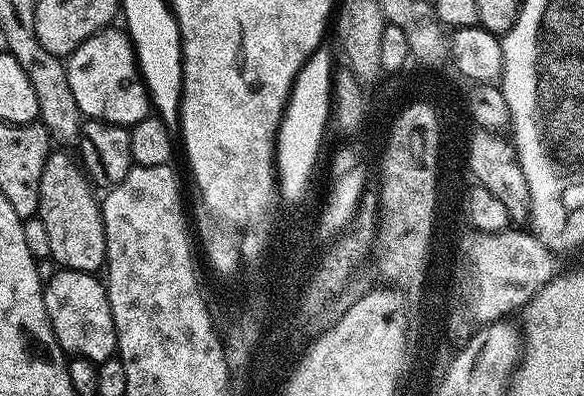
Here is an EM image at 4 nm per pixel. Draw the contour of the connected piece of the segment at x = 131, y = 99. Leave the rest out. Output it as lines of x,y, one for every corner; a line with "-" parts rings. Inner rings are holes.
121,28
113,29
98,30
68,56
67,69
71,80
71,96
75,96
75,104
79,104
81,113
86,119
97,118
100,122
114,122
116,126
131,128
139,120
150,117
151,103
128,33

